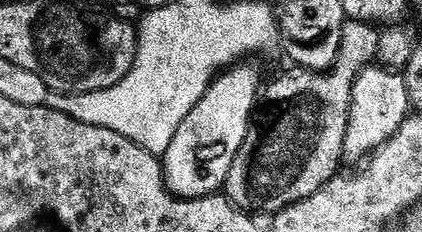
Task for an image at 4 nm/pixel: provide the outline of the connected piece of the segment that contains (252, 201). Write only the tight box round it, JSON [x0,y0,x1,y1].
[226,19,380,209]

